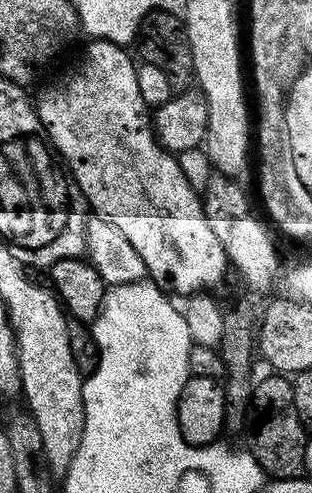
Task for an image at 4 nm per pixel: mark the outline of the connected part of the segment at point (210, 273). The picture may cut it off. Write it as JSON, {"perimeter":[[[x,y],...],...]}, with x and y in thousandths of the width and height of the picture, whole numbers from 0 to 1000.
{"perimeter":[[[292,79],[276,85],[282,91],[269,95],[266,110],[253,116],[253,134],[218,152],[205,164],[189,164],[179,172],[163,172],[138,191],[128,193],[125,205],[119,197],[119,219],[125,223],[125,239],[144,258],[147,276],[157,280],[160,292],[170,296],[173,308],[208,329],[224,353],[240,361],[240,371],[253,379],[256,391],[266,396],[269,408],[279,410],[288,430],[308,440],[337,444],[362,460],[375,460],[375,469],[391,469],[401,485],[413,485],[413,493],[426,493],[426,509],[439,509],[439,517],[452,517],[452,533],[465,533],[471,544],[471,562],[490,570],[510,586],[538,598],[564,598],[561,594],[587,594],[583,598],[625,598],[641,590],[689,590],[702,576],[715,570],[728,546],[734,554],[734,531],[721,509],[708,501],[708,485],[696,485],[696,477],[683,477],[683,460],[670,460],[670,444],[657,444],[651,434],[651,410],[641,394],[625,391],[625,383],[612,377],[606,361],[587,353],[587,343],[571,335],[564,320],[538,310],[519,294],[510,292],[490,260],[487,239],[478,235],[474,215],[458,211],[452,201],[452,185],[439,178],[439,132],[420,126],[420,116],[407,110],[410,101],[391,91],[362,87],[359,83],[321,83]]]}

